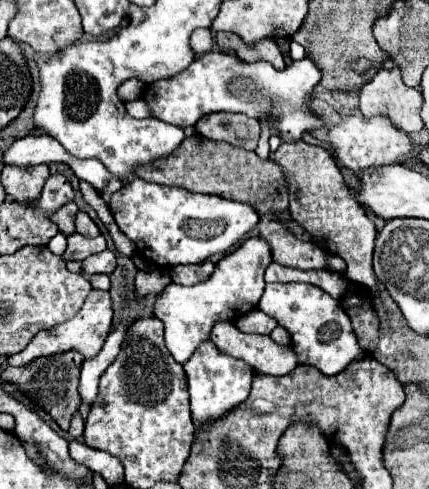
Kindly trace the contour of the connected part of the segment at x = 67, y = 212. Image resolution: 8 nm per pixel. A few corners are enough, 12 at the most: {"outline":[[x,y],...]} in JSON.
{"outline":[[70,202],[52,216],[64,236],[76,232],[78,206]]}

